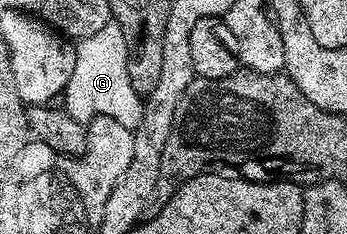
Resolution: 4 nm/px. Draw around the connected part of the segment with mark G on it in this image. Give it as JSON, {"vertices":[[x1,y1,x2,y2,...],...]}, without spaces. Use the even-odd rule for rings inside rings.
{"vertices":[[114,22,98,30,97,33,83,37,75,47,76,56,74,71,67,82,67,86,62,93,62,106,66,112,74,117,76,121,86,124,91,121,93,116,104,116,114,118,122,126,135,129,140,124,144,116,143,97,133,90,130,82,128,70,128,51,126,50,125,35]]}

